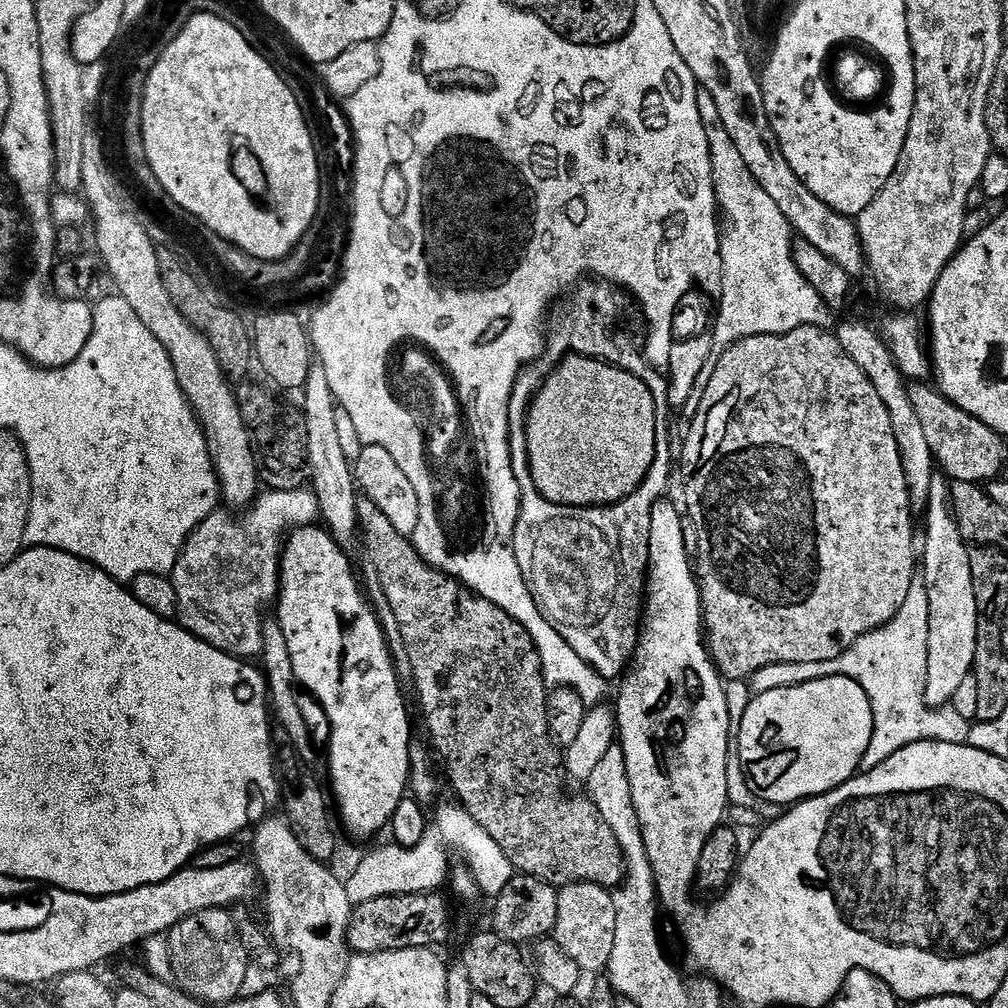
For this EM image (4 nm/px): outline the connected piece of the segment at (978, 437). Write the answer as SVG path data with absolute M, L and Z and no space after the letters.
M928 386L909 387L911 405L918 414L919 424L926 434L926 442L931 459L940 463L939 471L949 481L988 482L1000 472L1000 443L1001 437L986 427L980 420L955 408L939 391Z

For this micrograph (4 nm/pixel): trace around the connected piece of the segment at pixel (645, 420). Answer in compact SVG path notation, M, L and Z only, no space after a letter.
M568 354L568 364L552 376L544 396L536 400L532 428L528 428L532 472L536 472L535 495L571 508L598 508L625 500L644 483L644 476L658 454L656 439L656 418L644 384L636 384L632 376L620 376L612 368L600 368L600 364L590 363L590 357Z

